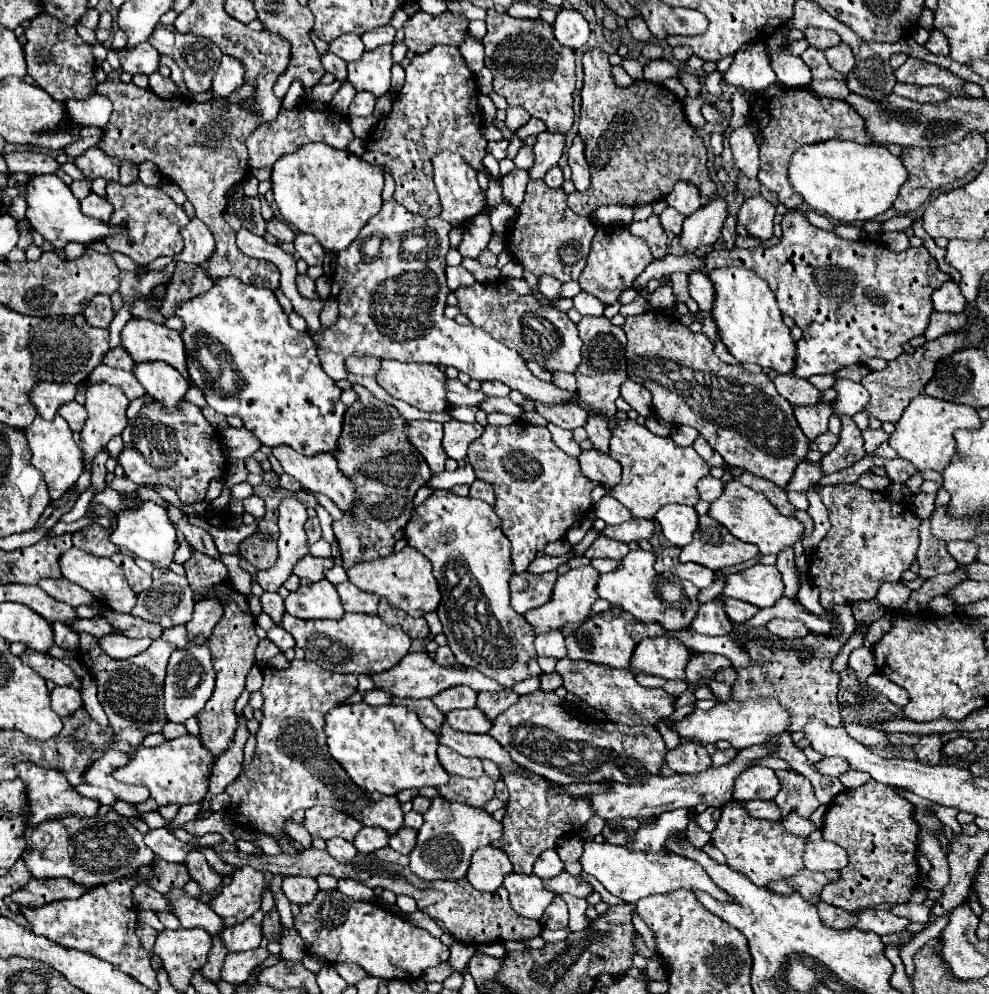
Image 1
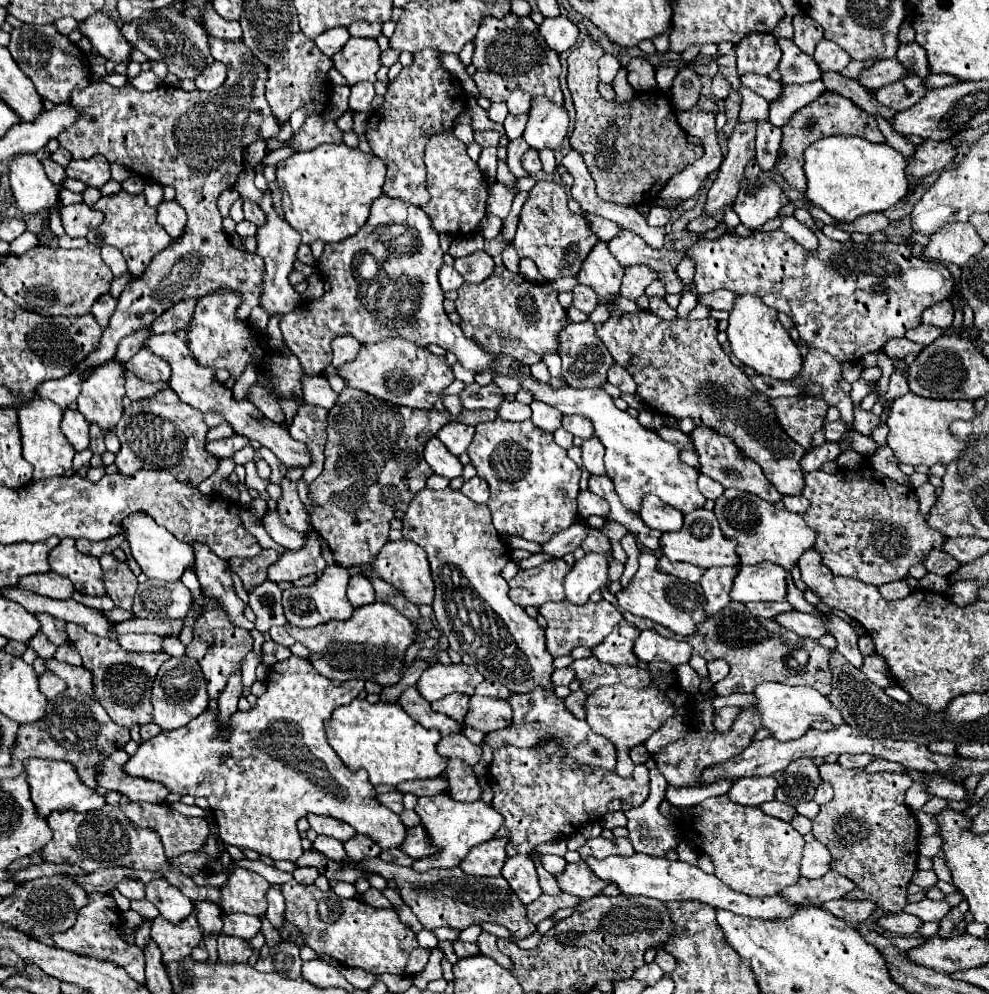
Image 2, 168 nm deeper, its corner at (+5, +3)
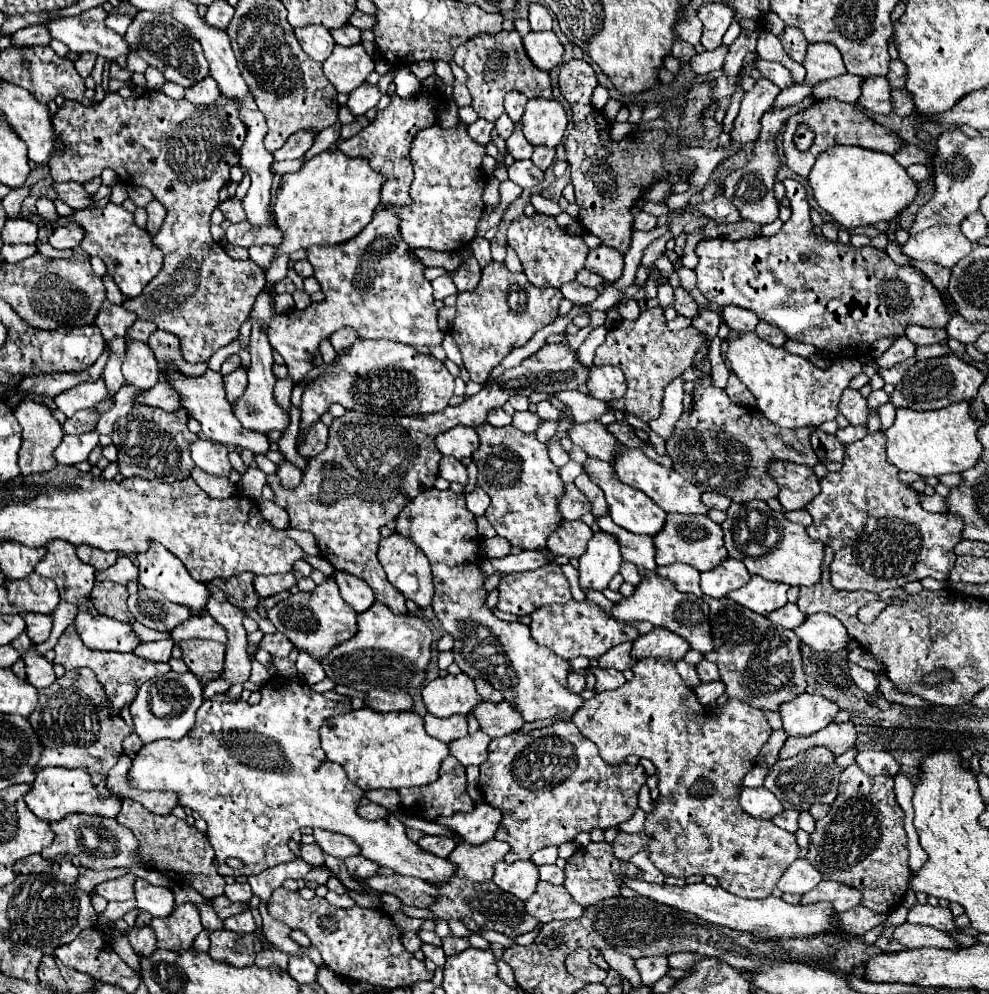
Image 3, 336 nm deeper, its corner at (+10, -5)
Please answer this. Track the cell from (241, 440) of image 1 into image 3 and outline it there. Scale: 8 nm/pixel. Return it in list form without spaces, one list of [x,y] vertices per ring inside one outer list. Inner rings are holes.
[[[198,438],[190,444],[190,454],[194,464],[212,476],[228,476],[232,470],[232,464],[228,460],[228,448],[218,442]]]

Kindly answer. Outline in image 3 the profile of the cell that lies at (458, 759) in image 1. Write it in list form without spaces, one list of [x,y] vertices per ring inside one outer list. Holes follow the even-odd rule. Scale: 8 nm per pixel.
[[[476,732],[472,736],[464,736],[460,740],[454,740],[450,744],[450,754],[462,764],[462,766],[470,766],[476,764],[480,766],[486,758],[488,758],[488,744],[490,744],[490,736],[484,732]]]

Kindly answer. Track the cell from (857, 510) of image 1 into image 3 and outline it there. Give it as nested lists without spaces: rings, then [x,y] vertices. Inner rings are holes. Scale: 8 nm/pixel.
[[[876,432],[876,434],[870,434],[866,436],[866,440],[858,440],[858,442],[852,442],[852,444],[846,444],[846,456],[842,460],[842,470],[840,472],[828,472],[822,480],[820,480],[820,494],[806,506],[806,510],[812,514],[814,522],[806,528],[808,534],[816,540],[822,540],[826,546],[830,546],[834,550],[834,562],[830,566],[830,574],[832,574],[832,586],[838,588],[838,590],[868,590],[868,592],[882,592],[882,590],[888,590],[888,588],[902,588],[906,582],[912,582],[912,580],[922,580],[926,576],[930,578],[936,578],[936,580],[948,580],[948,574],[956,562],[956,554],[954,554],[954,546],[962,540],[962,528],[964,528],[964,520],[956,514],[932,514],[932,512],[926,512],[922,506],[920,506],[920,494],[910,486],[910,484],[904,484],[900,478],[898,478],[898,468],[894,468],[892,464],[888,464],[886,460],[886,436],[884,432]]]

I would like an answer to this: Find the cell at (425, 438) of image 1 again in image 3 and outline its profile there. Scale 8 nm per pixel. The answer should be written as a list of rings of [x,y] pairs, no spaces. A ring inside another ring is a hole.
[[[444,456],[442,458],[442,464],[440,464],[440,476],[446,478],[448,482],[458,482],[462,486],[468,484],[468,472],[466,472],[466,466],[450,456]]]

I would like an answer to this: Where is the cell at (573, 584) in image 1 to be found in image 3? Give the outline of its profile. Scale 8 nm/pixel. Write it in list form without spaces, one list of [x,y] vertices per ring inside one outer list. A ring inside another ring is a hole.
[[[596,532],[584,556],[580,558],[580,588],[592,588],[592,590],[604,590],[608,588],[608,582],[618,574],[622,564],[620,544],[612,534]]]

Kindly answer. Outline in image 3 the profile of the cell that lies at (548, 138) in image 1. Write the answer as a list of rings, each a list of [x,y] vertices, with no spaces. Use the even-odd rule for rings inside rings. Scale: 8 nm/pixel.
[[[532,98],[522,116],[522,130],[532,146],[556,148],[564,136],[568,118],[564,106],[550,98]]]

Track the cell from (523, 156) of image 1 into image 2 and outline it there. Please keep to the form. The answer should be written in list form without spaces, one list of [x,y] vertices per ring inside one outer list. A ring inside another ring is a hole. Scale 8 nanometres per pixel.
[[[527,150],[525,154],[523,154],[523,158],[521,158],[521,164],[523,164],[523,168],[529,172],[529,174],[537,174],[537,172],[541,172],[541,162],[539,162],[539,156],[537,156],[537,152],[535,150]]]

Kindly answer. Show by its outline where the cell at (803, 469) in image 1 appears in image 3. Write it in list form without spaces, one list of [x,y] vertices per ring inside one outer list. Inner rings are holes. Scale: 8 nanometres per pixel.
[[[814,430],[810,434],[810,442],[812,442],[814,452],[818,454],[820,460],[828,458],[828,460],[842,462],[842,458],[844,458],[844,444],[834,434],[826,434],[822,430]]]

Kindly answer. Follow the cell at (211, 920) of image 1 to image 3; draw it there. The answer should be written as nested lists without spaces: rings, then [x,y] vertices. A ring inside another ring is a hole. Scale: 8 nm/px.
[[[136,878],[134,882],[134,898],[138,902],[140,910],[150,912],[152,916],[168,916],[174,910],[174,896],[170,896],[168,888],[154,886],[142,878]]]

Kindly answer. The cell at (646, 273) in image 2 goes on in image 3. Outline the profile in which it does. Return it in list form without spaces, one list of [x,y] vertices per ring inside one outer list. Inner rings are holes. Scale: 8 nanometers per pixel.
[[[668,232],[668,234],[664,234],[664,236],[660,236],[658,240],[654,240],[646,250],[644,250],[644,256],[642,256],[642,264],[646,266],[646,268],[650,268],[650,264],[666,250],[666,242],[672,238],[672,234]]]

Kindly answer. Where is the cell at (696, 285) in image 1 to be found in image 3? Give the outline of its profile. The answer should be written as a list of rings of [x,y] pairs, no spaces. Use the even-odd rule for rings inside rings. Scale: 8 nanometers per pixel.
[[[724,308],[724,318],[728,326],[738,332],[752,332],[760,322],[760,318],[754,312],[742,308]]]

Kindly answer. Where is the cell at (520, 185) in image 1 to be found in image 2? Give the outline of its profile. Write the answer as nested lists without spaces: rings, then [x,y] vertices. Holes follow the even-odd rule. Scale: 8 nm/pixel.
[[[521,138],[509,142],[509,146],[507,146],[507,166],[509,166],[509,170],[511,170],[513,176],[529,176],[529,174],[521,168],[521,156],[523,156],[527,150],[529,150],[529,144],[523,142]]]

